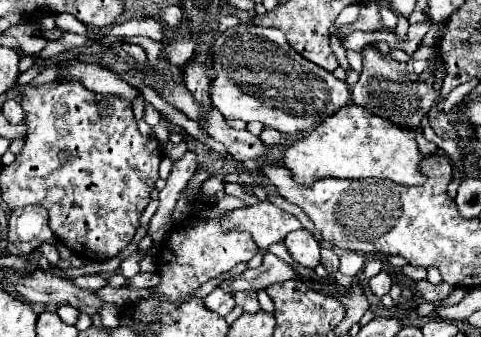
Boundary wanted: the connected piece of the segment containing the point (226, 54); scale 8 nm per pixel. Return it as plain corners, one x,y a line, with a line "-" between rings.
241,22
237,30
229,28
219,34
211,52
217,78
211,82
209,96
225,118
259,120
283,134
293,134
317,128
327,116
333,116
343,104
351,102
347,82
337,80
331,72
295,52
277,28

